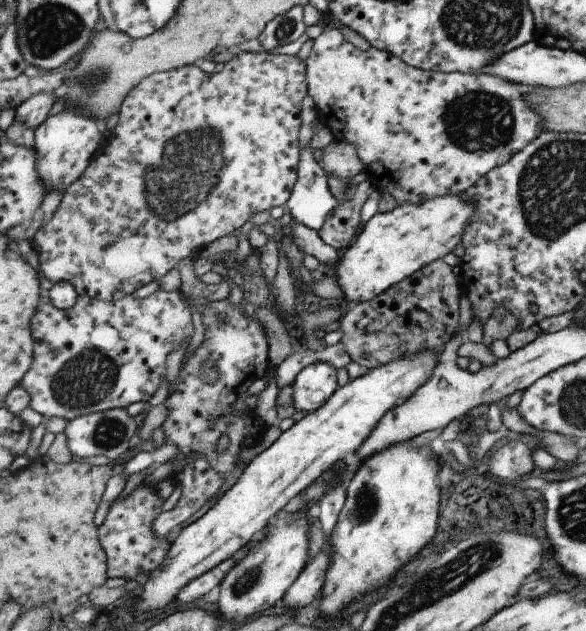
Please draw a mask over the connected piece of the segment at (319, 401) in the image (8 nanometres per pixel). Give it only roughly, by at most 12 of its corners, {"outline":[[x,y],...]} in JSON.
{"outline":[[309,365],[292,386],[296,410],[319,410],[339,388],[336,368]]}

